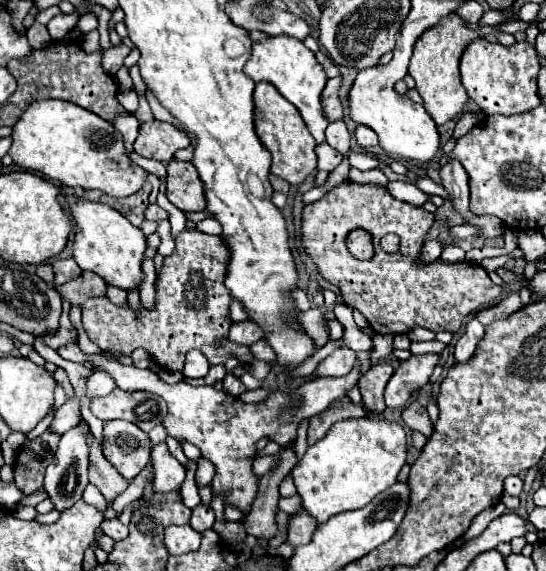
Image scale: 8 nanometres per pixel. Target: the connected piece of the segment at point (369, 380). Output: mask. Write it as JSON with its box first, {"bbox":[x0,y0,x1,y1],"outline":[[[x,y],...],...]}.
{"bbox":[358,362,394,414],"outline":[[[380,362],[380,364],[374,364],[358,382],[358,388],[362,392],[362,398],[364,398],[364,404],[368,406],[368,410],[376,412],[376,414],[382,414],[386,410],[386,404],[384,404],[384,388],[392,376],[394,368],[386,362]]]}

